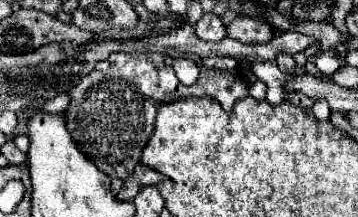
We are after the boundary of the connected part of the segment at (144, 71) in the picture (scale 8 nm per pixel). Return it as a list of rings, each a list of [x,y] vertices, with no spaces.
[[[112,53],[108,57],[108,73],[92,71],[82,77],[80,83],[70,91],[72,101],[66,109],[68,131],[76,137],[76,143],[96,167],[110,177],[128,177],[140,161],[140,151],[152,135],[154,119],[164,103],[184,97],[214,97],[222,103],[224,111],[232,111],[238,99],[248,97],[248,83],[238,77],[238,71],[200,71],[200,81],[192,87],[182,87],[176,79],[174,69],[166,63],[148,61],[148,53]]]

